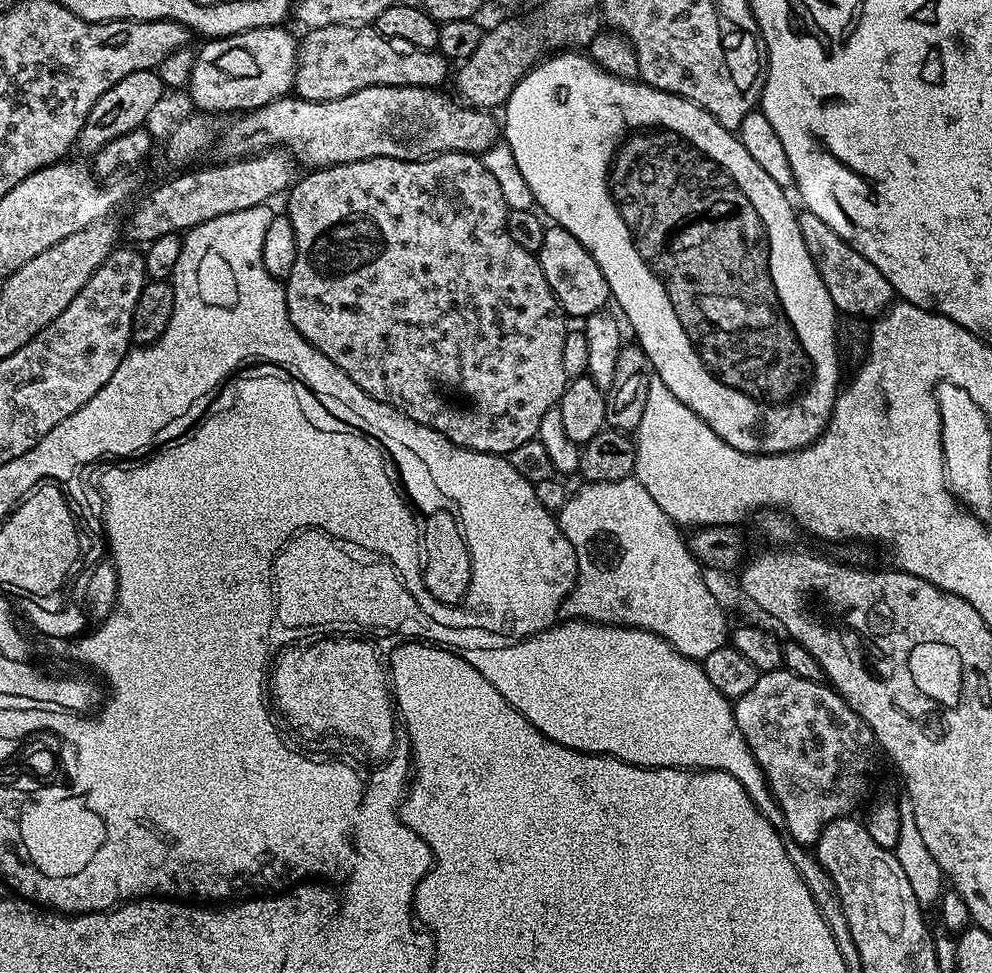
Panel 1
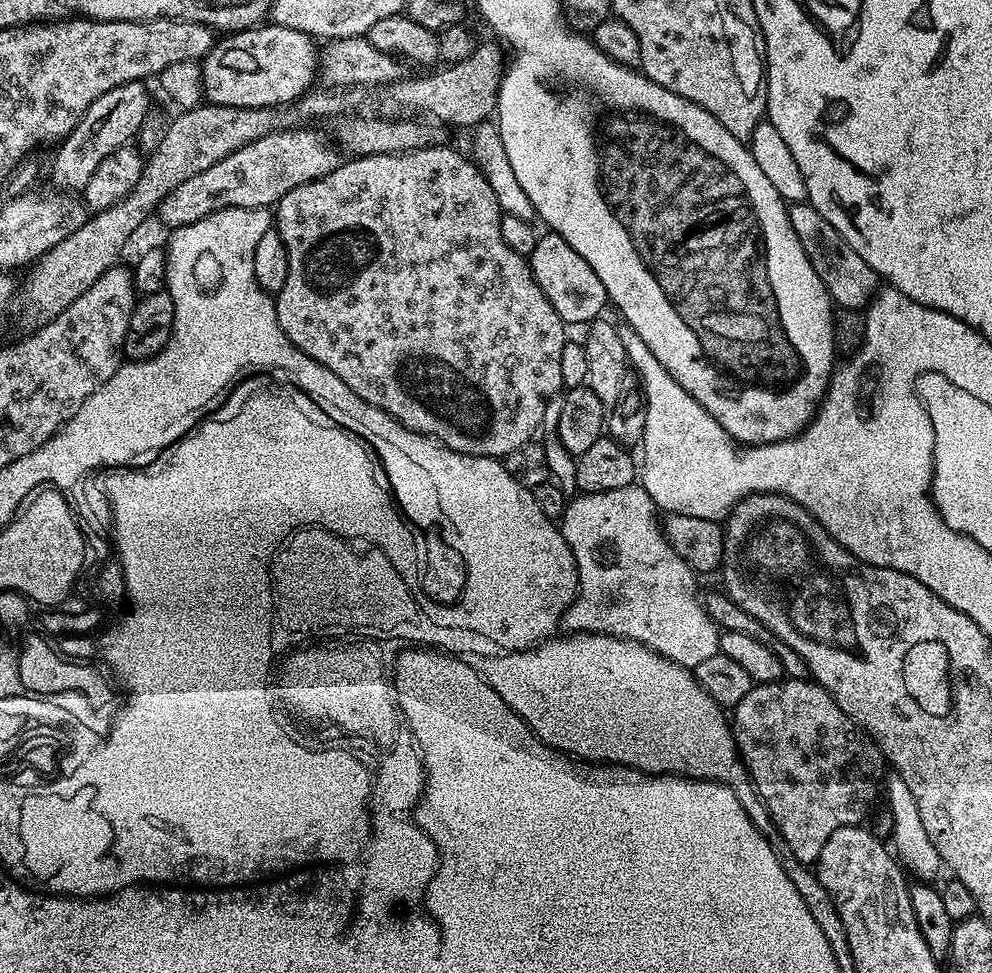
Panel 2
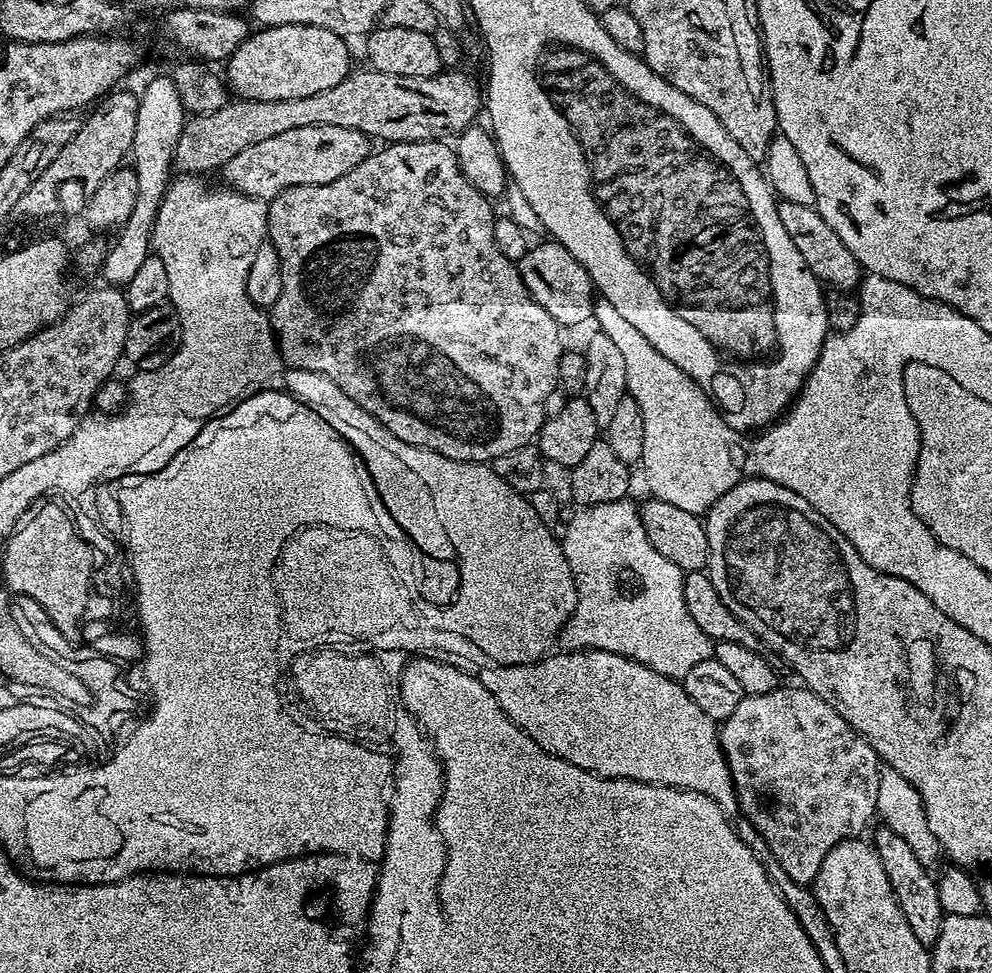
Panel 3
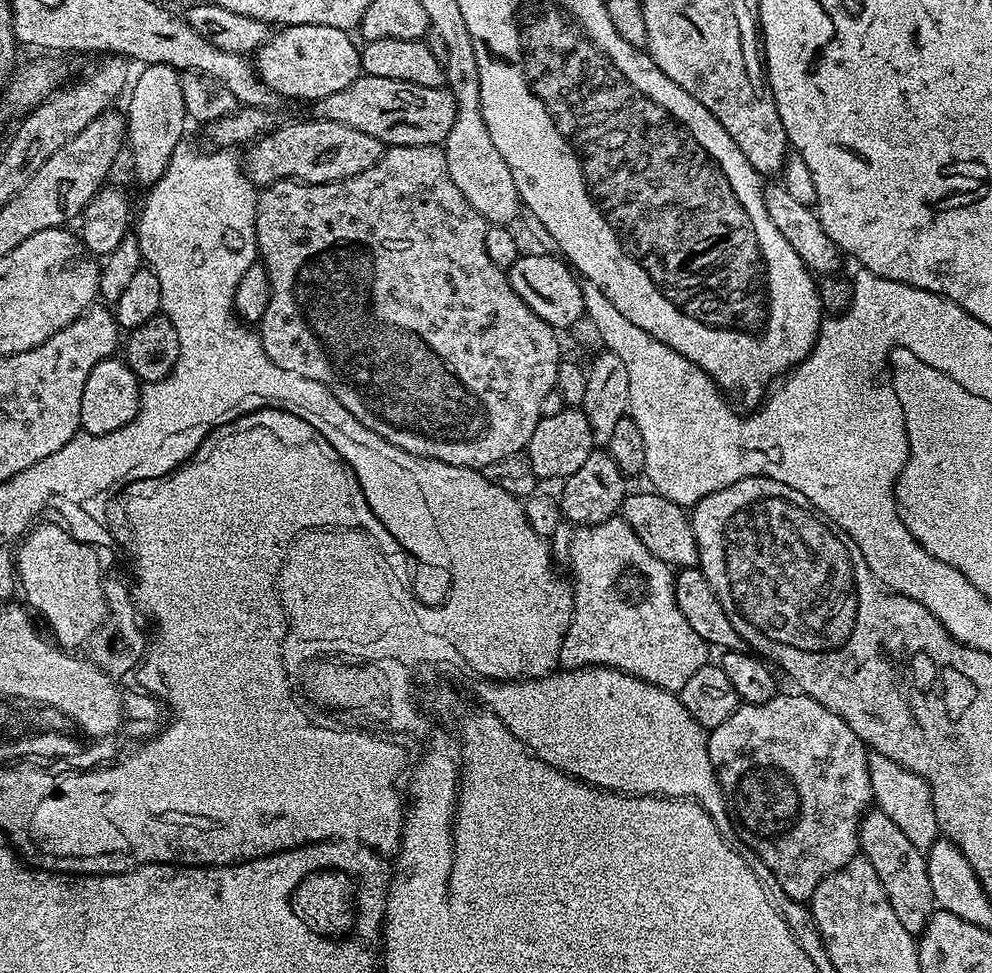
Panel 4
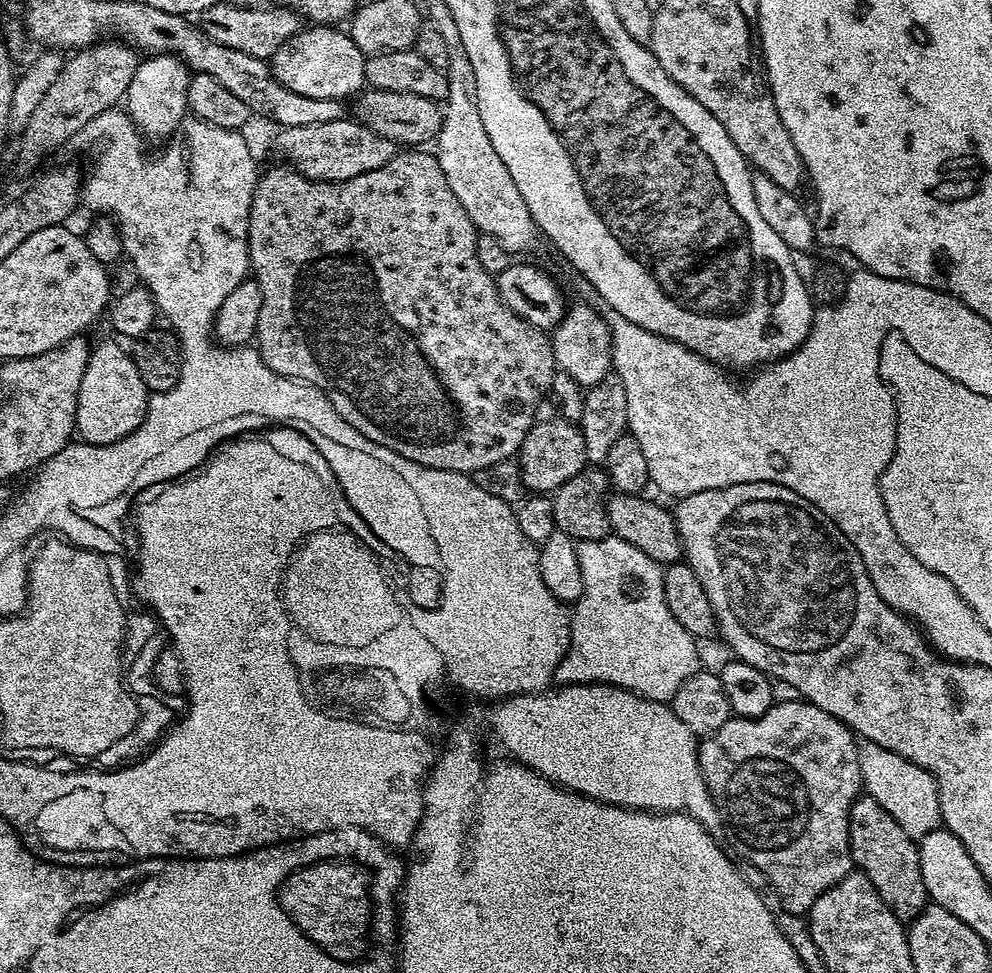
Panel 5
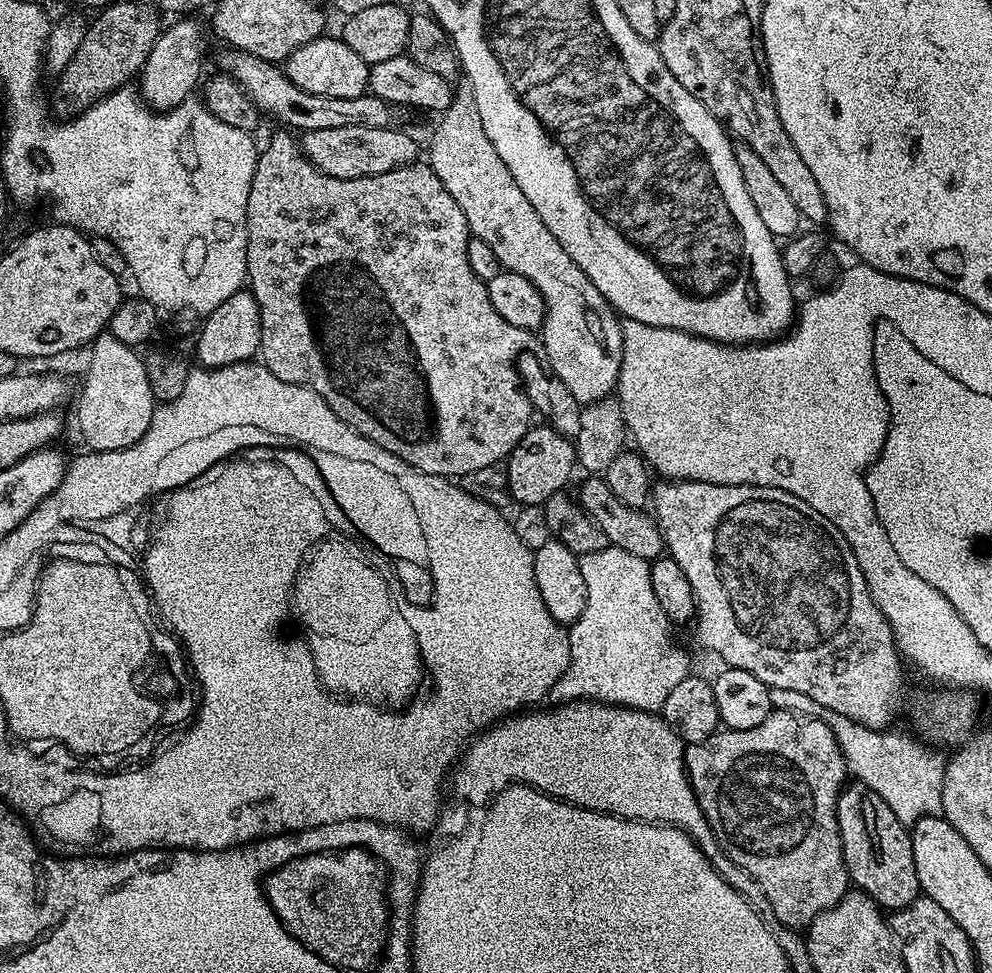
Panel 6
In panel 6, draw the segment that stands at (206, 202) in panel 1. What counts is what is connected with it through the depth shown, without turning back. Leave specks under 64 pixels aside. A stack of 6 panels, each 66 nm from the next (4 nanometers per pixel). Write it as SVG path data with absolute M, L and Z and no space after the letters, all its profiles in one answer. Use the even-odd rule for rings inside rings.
M341 126L339 130L310 130L303 133L302 147L308 161L322 174L343 180L366 178L374 174L386 174L386 170L401 168L417 159L415 138L398 129L396 126Z

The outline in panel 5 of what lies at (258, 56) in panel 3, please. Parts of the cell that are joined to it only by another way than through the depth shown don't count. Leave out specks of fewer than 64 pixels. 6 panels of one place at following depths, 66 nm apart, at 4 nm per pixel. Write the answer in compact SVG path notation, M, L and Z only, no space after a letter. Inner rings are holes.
M308 26L290 37L271 57L270 63L278 82L282 82L286 90L294 90L294 94L347 101L365 87L365 59L364 52L354 46L347 31L336 26Z

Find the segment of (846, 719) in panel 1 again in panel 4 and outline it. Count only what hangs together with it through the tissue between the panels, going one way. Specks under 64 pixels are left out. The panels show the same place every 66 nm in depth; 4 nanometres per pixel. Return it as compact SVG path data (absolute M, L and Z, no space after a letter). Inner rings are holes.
M778 694L774 698L770 698L770 702L761 704L741 703L740 707L734 710L734 714L730 714L730 718L726 718L726 722L722 722L722 726L708 732L708 749L710 750L710 762L714 766L718 782L724 791L724 798L728 801L731 815L738 828L740 824L749 846L760 855L761 862L772 871L773 878L780 883L781 890L790 899L808 902L811 901L814 890L818 890L818 882L822 882L822 878L834 874L846 862L857 856L860 847L860 819L865 812L873 807L874 801L870 784L870 770L868 769L869 749L858 738L858 734L854 734L854 730L850 730L850 726L846 726L846 722L842 722L842 718L838 718L838 714L826 710L826 706L822 706L822 702L803 694L795 695Z

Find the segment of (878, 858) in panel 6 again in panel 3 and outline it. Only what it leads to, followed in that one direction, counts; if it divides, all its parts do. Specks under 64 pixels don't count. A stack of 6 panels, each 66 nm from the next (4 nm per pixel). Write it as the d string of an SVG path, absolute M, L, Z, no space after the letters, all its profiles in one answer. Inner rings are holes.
M883 826L877 828L874 847L878 858L882 858L882 870L886 870L886 878L890 880L891 888L898 898L914 938L917 938L923 946L931 948L937 942L946 915L941 899L938 898L937 879L928 873L931 871L925 864L918 862L914 850L910 850L910 846L906 846L906 842L902 842L902 838L894 834L894 830Z

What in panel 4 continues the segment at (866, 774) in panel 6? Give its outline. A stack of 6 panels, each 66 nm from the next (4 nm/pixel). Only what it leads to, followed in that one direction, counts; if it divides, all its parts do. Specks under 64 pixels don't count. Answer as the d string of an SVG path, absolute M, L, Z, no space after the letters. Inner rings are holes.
M869 751L868 754L868 769L875 807L884 812L886 818L892 819L898 826L898 830L902 830L902 834L906 834L906 838L914 842L914 846L922 850L931 848L932 843L941 835L941 830L934 814L928 783L918 778L918 774L898 766L898 762L873 751Z

